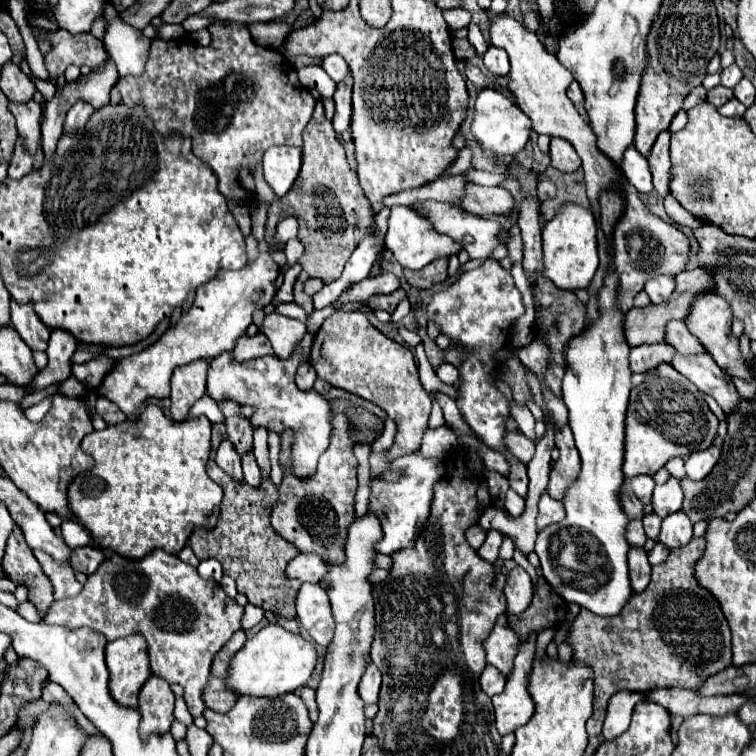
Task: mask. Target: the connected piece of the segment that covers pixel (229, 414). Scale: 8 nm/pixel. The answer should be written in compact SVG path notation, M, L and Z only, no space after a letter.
M227 400L223 404L219 404L221 412L225 414L225 426L227 426L227 434L231 444L235 444L237 452L243 456L245 452L253 450L253 432L251 432L251 424L247 418L239 416L239 404Z

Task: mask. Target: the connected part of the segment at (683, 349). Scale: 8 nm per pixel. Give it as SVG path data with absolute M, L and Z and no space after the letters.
M673 320L667 324L665 340L673 344L673 348L683 356L693 356L695 352L707 352L703 344L699 344L699 340L689 332L685 322L679 322L679 320Z

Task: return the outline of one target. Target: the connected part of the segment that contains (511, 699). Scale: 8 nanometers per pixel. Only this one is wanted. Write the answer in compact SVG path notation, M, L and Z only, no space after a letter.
M537 632L535 636L527 636L527 640L521 644L519 654L515 658L513 674L507 678L505 690L493 696L495 724L501 736L525 726L533 716L533 700L527 692L527 676L535 658L535 638Z

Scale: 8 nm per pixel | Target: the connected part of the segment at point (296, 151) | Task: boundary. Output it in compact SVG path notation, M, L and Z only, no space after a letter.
M273 146L263 156L263 174L267 184L281 198L293 186L301 168L301 148Z

